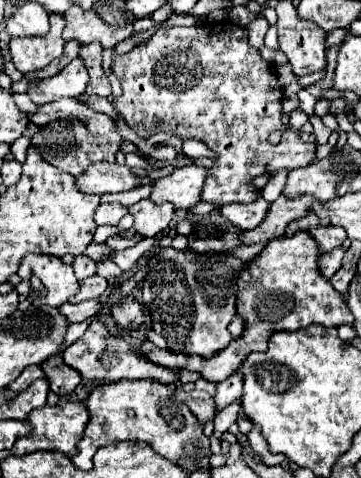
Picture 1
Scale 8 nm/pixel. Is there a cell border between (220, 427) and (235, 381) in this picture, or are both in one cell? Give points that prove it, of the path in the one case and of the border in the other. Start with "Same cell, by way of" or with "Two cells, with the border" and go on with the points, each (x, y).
Two cells, with the border (218, 412), (224, 411), (226, 408), (228, 408), (229, 405), (232, 405), (233, 403), (241, 403)

